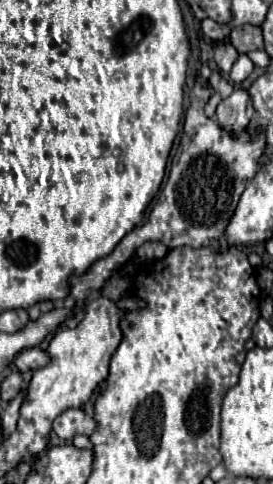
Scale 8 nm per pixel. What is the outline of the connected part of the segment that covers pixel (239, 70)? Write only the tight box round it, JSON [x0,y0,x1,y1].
[229,54,254,84]

